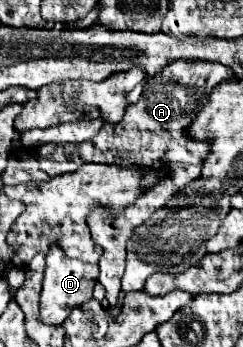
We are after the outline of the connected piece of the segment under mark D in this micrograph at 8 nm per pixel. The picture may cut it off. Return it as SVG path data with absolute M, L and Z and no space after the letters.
M54 243L46 255L46 273L44 273L44 287L42 287L42 299L40 299L40 319L46 325L62 325L74 307L92 299L92 289L98 281L98 273L100 273L98 265L90 265L90 263L66 257L64 251Z

